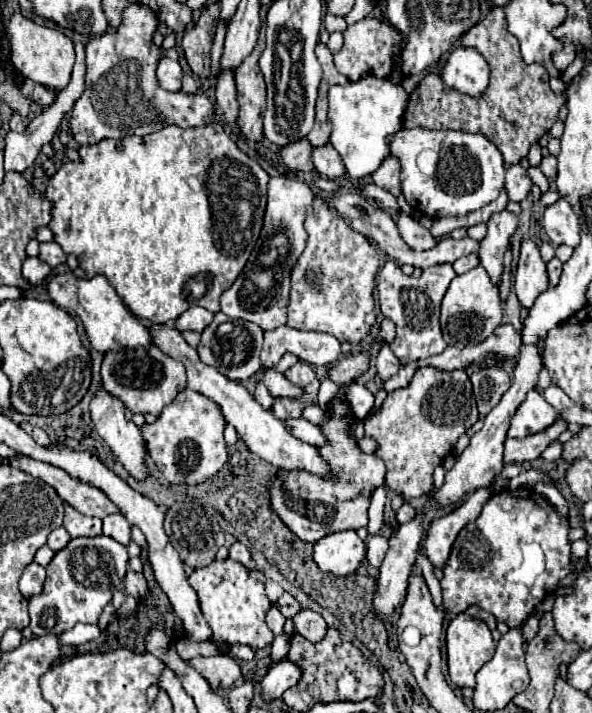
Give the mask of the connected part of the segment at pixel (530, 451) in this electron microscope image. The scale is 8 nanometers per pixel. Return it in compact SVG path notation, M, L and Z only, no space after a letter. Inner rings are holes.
M556 418L552 426L548 426L538 434L530 434L526 438L506 438L504 462L524 464L524 462L536 460L566 428L568 428L568 422L564 418Z

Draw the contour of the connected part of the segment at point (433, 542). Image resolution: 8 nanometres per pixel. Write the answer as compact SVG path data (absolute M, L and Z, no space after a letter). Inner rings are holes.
M486 488L474 490L458 510L450 512L448 516L442 516L430 524L426 538L424 538L424 550L426 550L426 558L432 562L434 568L446 566L458 532L478 516L478 512L482 510L482 504L490 496L492 494Z

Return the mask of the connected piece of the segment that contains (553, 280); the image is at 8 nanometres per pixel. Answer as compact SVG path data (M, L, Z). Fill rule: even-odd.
M552 258L548 262L548 278L550 278L550 286L554 288L558 284L558 278L562 274L562 262L558 258Z

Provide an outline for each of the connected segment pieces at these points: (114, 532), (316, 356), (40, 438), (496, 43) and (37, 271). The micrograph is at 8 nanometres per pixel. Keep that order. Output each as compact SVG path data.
M122 514L106 516L102 522L104 522L104 534L106 536L110 536L110 538L118 540L120 544L128 546L128 542L130 542L130 524Z
M290 326L276 328L274 332L264 332L262 366L274 368L282 354L296 352L296 356L308 364L326 366L340 358L340 342L322 332L302 332Z
M22 422L20 426L22 426L22 428L24 428L24 430L26 430L38 444L42 444L42 446L48 446L48 444L50 444L48 434L46 434L42 428L38 428L38 426L30 426L28 422Z
M494 8L484 20L472 26L460 40L464 48L478 50L490 66L490 84L480 98L462 94L444 84L440 72L428 74L414 98L410 94L408 108L404 114L404 128L426 128L426 130L462 130L470 134L486 136L502 154L504 164L520 164L528 156L532 144L536 144L556 122L560 106L566 102L566 94L556 96L550 90L550 76L540 64L526 64L520 56L520 46L514 36L506 30L506 16L502 8Z
M28 258L24 264L22 264L22 276L32 284L32 286L40 286L42 280L50 274L50 268L38 260L38 258Z

